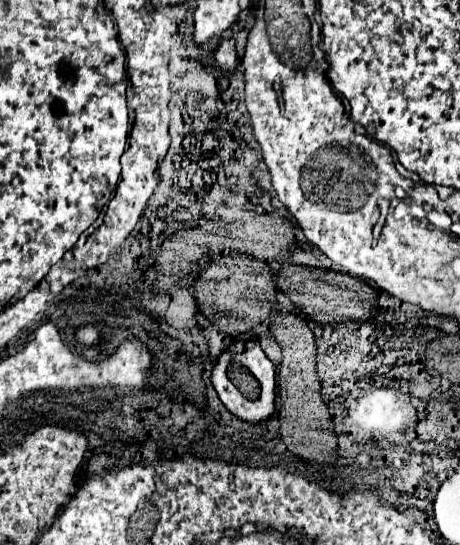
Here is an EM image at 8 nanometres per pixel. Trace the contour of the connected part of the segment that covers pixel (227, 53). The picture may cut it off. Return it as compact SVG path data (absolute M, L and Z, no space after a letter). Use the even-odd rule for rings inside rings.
M224 39L218 49L216 49L216 55L214 55L216 63L220 65L222 71L226 73L232 73L236 69L236 49L234 49L234 43L230 39Z

